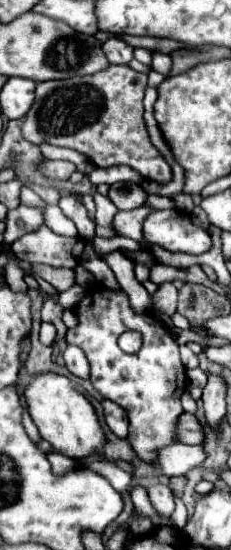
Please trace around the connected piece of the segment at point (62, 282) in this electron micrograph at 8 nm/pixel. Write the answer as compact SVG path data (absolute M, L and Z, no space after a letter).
M32 267L32 271L36 275L40 275L44 281L48 281L58 291L66 291L66 289L70 289L76 283L74 281L76 275L74 275L72 269L68 269L68 271L64 271L64 269L52 271L52 267Z

